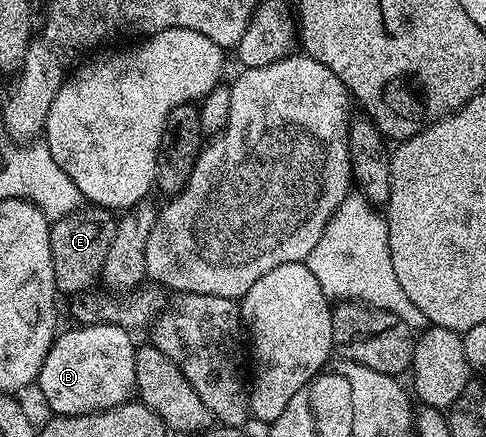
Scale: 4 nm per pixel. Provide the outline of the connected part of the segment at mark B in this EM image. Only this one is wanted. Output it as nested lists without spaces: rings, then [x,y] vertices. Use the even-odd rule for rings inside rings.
[[[88,323],[85,325],[74,325],[71,331],[55,334],[54,344],[48,349],[48,353],[44,357],[44,365],[40,369],[36,380],[36,387],[42,390],[42,395],[46,398],[46,403],[51,407],[54,415],[83,415],[92,411],[103,411],[109,407],[115,407],[121,403],[127,402],[135,394],[136,388],[136,365],[134,364],[135,340],[130,340],[131,332],[124,327],[118,327],[115,323]]]

